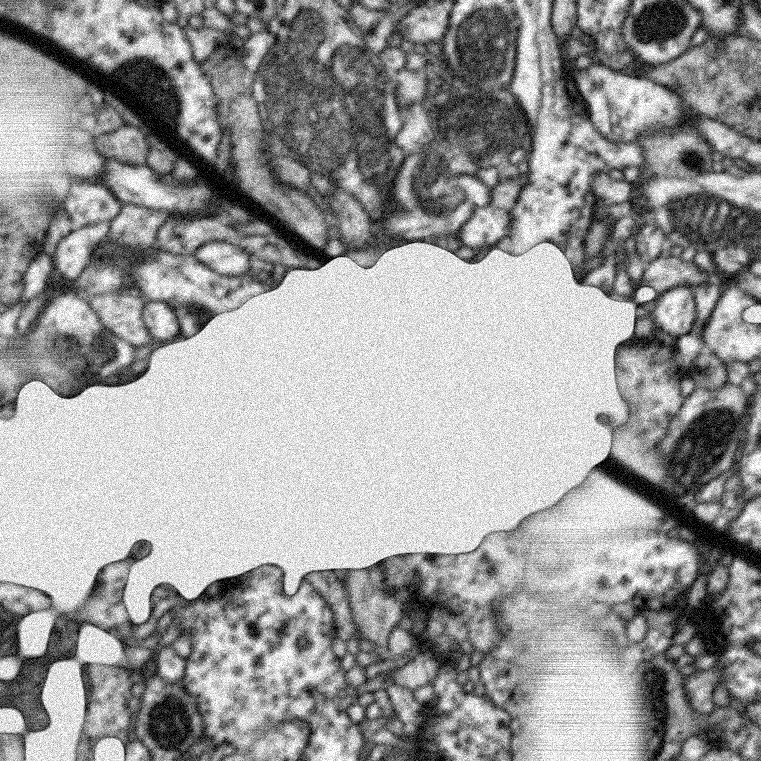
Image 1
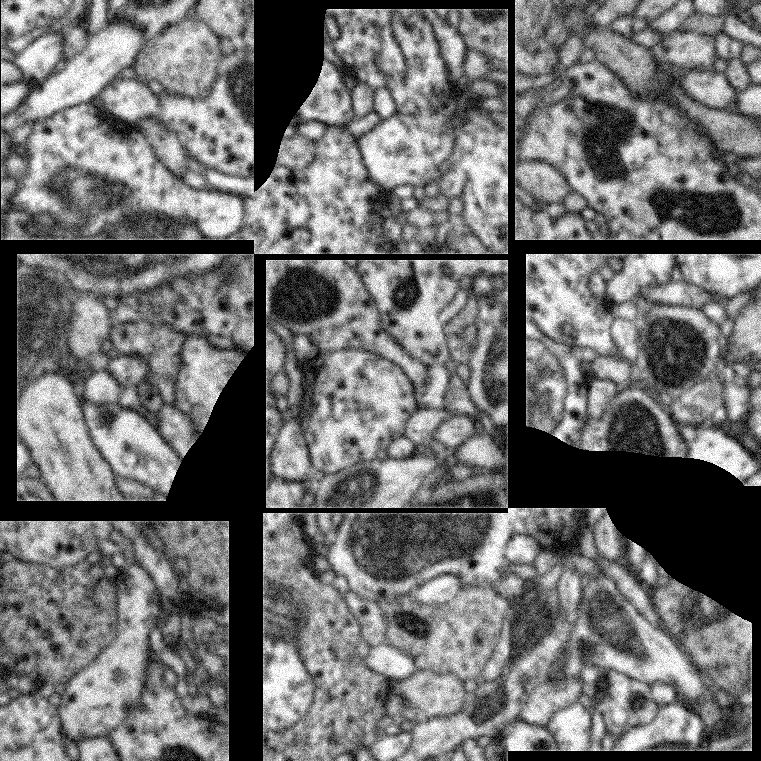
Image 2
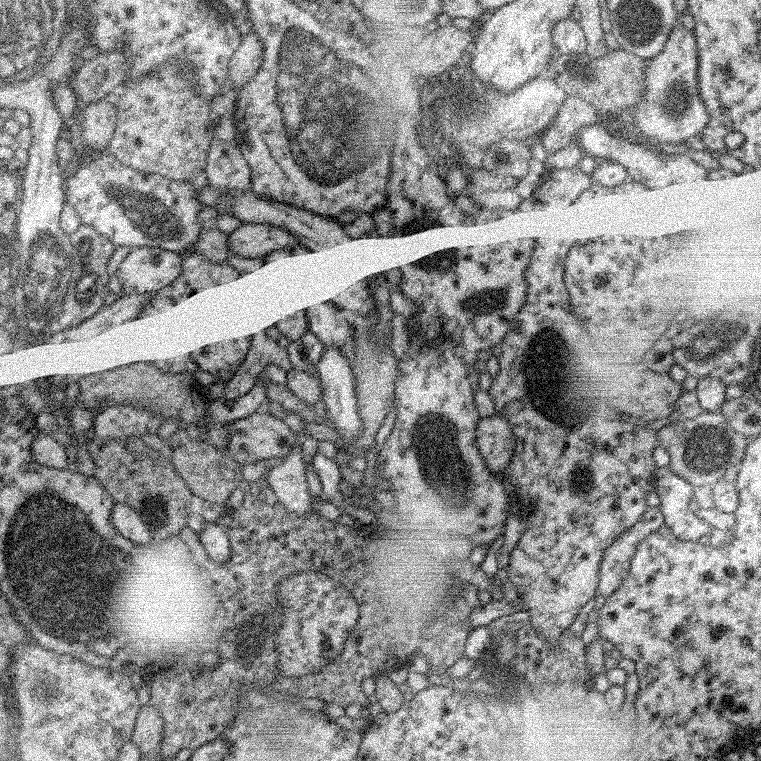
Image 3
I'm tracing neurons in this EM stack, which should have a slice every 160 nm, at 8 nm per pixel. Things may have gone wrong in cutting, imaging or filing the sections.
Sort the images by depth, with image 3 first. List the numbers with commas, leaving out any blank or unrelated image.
3, 2, 1

